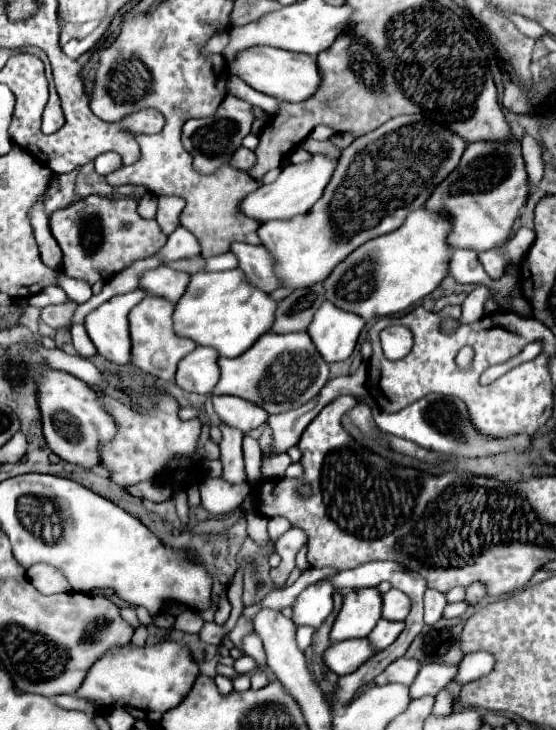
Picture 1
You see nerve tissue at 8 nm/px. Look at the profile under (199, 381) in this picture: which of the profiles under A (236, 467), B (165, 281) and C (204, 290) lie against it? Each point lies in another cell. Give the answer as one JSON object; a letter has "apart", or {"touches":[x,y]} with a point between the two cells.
{"A":"apart","B":"apart","C":{"touches":[211,348]}}

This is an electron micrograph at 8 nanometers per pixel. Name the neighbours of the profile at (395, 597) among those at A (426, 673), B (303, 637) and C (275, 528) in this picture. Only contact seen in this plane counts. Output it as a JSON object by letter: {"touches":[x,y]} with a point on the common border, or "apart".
{"A":"apart","B":"apart","C":"apart"}

